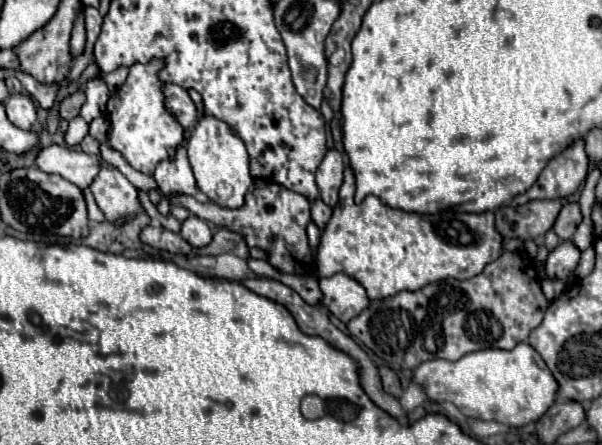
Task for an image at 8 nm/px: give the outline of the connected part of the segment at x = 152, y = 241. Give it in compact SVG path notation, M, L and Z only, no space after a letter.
M146 226L140 232L140 240L156 250L164 250L170 254L190 254L192 250L192 246L180 234L174 234L162 226Z

